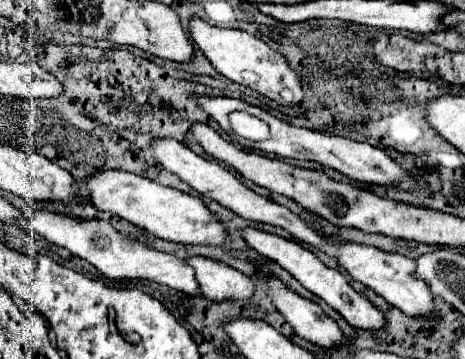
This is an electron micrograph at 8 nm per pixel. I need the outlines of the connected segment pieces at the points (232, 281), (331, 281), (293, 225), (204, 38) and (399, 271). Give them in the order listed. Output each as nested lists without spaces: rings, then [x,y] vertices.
[[[190,257],[186,263],[194,267],[196,281],[206,299],[248,299],[254,293],[254,281],[234,267],[208,257]]]
[[[244,227],[244,229],[240,229],[240,235],[242,235],[242,239],[244,239],[252,249],[256,249],[260,255],[276,261],[276,263],[278,263],[282,269],[286,269],[294,279],[298,279],[310,293],[314,293],[314,295],[320,297],[324,303],[328,303],[332,309],[336,309],[352,327],[360,327],[360,329],[380,329],[380,327],[384,325],[382,313],[380,313],[364,295],[356,293],[340,271],[326,267],[314,253],[310,253],[308,249],[304,249],[302,245],[298,245],[296,241],[288,241],[288,239],[278,237],[278,235],[270,235],[270,233],[264,233],[264,231],[260,231],[260,229],[254,229],[254,227]]]
[[[154,137],[150,141],[150,147],[152,147],[152,155],[154,159],[170,173],[174,173],[176,177],[180,177],[182,181],[186,181],[194,191],[198,191],[202,197],[208,197],[212,201],[218,201],[220,205],[224,205],[226,209],[238,213],[240,217],[248,219],[248,221],[260,221],[260,223],[270,223],[270,225],[276,225],[276,227],[282,227],[286,229],[292,237],[304,241],[304,243],[310,243],[318,249],[322,249],[326,255],[334,257],[336,253],[336,247],[332,241],[320,237],[318,233],[314,233],[298,215],[294,215],[288,207],[282,207],[258,193],[254,193],[252,189],[248,189],[230,169],[222,167],[220,163],[216,161],[208,161],[208,159],[202,159],[198,157],[196,153],[192,153],[184,143],[178,143],[176,139],[170,139],[170,137]]]
[[[198,17],[190,19],[188,29],[190,29],[190,37],[192,37],[194,45],[206,55],[206,59],[212,63],[212,67],[226,79],[246,85],[252,91],[262,93],[280,105],[296,105],[302,101],[302,85],[300,85],[298,73],[288,67],[286,59],[280,53],[272,51],[258,37],[254,37],[246,31],[240,31],[240,29],[214,27]]]
[[[338,241],[336,247],[338,247],[338,255],[336,255],[338,265],[342,269],[346,269],[354,281],[360,281],[362,285],[370,287],[380,297],[384,297],[390,305],[398,307],[406,315],[414,315],[414,317],[434,315],[434,311],[436,311],[434,297],[432,297],[428,285],[422,279],[412,277],[414,259],[408,259],[398,253],[388,253],[388,251],[382,251],[372,245],[352,243],[352,241]]]

